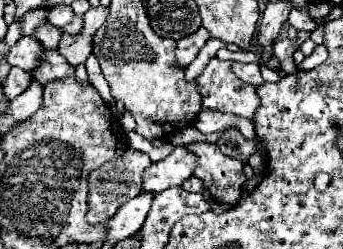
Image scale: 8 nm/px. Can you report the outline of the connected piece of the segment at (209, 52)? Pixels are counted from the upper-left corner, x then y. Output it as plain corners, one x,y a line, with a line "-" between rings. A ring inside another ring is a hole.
210,38
207,44
200,50
196,59
186,68
185,79
190,82
199,76
217,51
226,47
226,45
222,40

